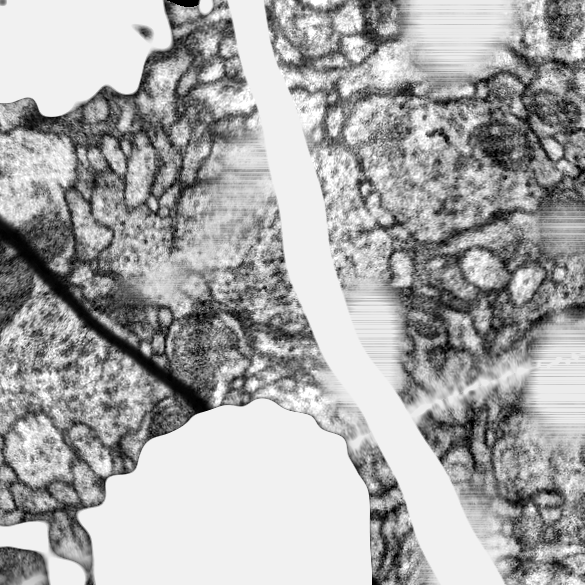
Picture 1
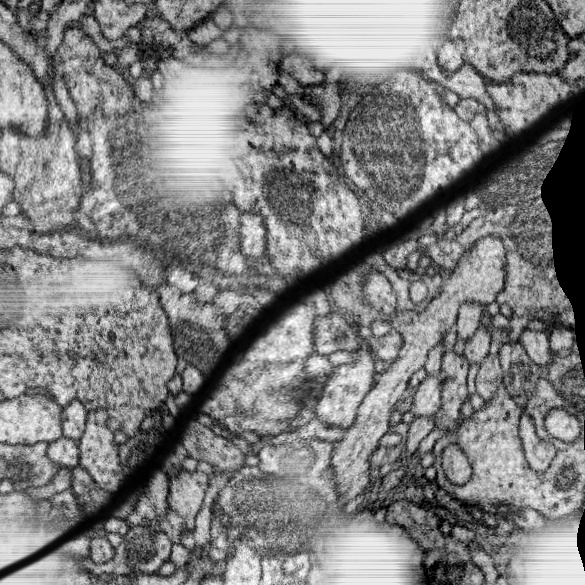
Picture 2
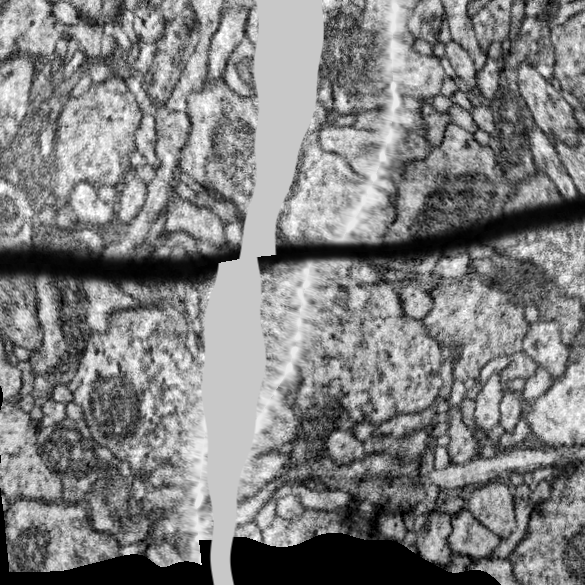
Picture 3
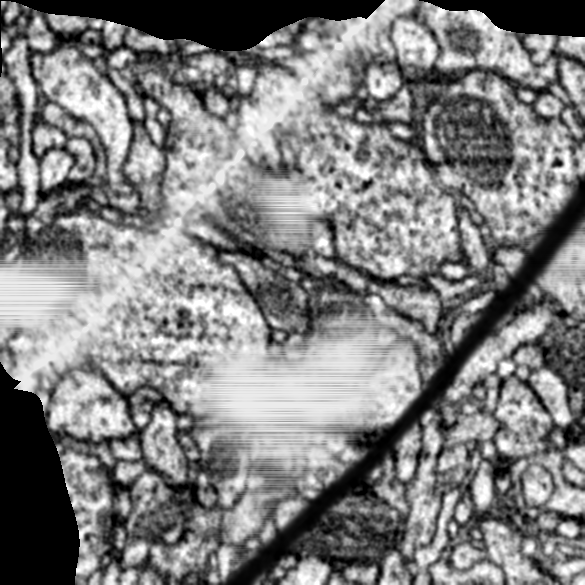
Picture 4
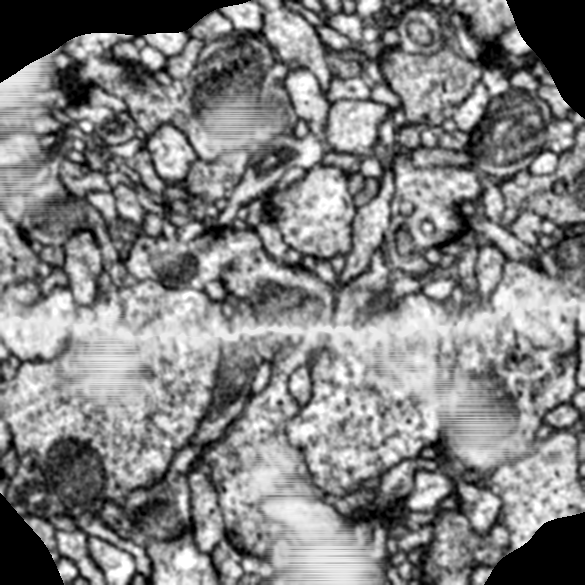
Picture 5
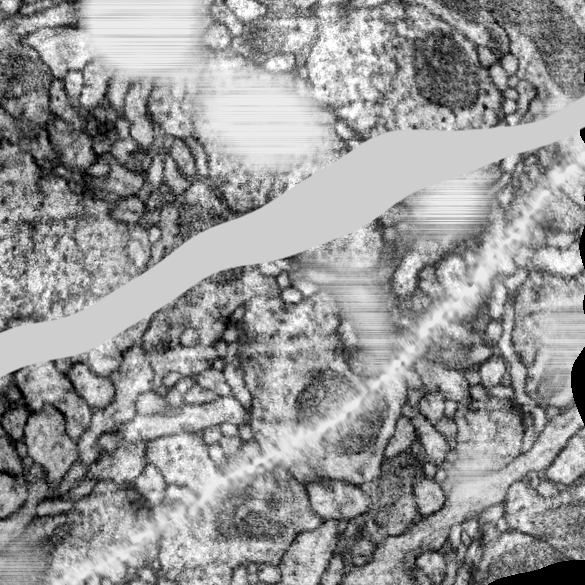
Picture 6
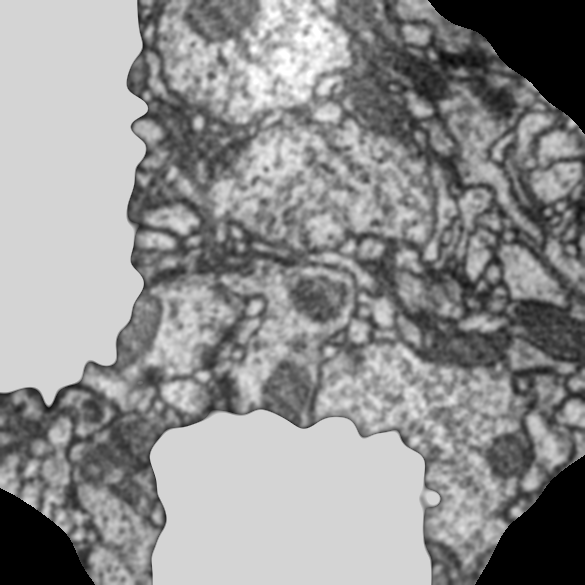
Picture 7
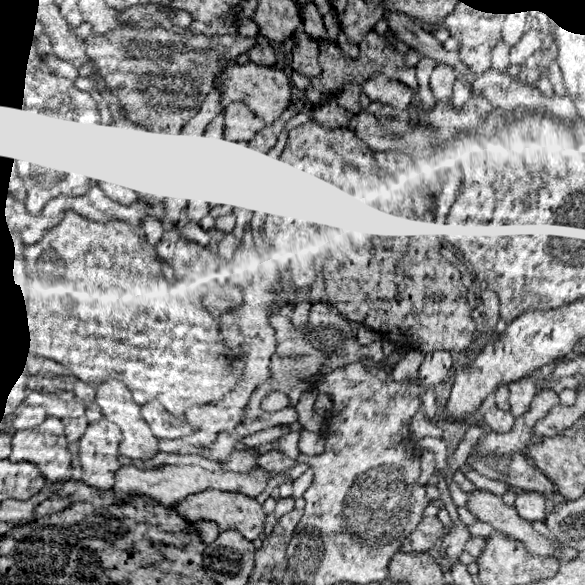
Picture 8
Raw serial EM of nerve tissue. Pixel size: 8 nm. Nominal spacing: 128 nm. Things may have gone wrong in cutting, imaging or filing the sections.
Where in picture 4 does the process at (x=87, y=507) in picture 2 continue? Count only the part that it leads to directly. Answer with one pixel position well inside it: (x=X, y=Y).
(x=201, y=538)

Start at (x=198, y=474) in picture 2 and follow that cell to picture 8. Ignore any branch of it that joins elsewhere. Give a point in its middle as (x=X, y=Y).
(x=233, y=511)

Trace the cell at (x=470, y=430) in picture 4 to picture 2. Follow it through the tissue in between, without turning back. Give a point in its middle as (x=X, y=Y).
(x=428, y=395)

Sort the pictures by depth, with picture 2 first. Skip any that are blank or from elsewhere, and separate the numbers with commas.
2, 4, 5, 1, 3, 7, 6, 8

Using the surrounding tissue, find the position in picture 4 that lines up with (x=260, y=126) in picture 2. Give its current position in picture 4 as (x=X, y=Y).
(x=344, y=129)

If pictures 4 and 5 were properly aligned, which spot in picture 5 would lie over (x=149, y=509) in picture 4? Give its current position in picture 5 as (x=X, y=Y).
(x=50, y=220)

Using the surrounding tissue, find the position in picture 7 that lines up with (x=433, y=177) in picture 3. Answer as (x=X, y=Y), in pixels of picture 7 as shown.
(x=249, y=398)

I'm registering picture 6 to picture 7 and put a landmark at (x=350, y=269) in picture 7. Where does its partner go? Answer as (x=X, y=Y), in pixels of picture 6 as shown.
(x=191, y=182)

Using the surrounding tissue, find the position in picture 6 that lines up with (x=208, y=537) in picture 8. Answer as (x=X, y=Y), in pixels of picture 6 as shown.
(x=155, y=493)

